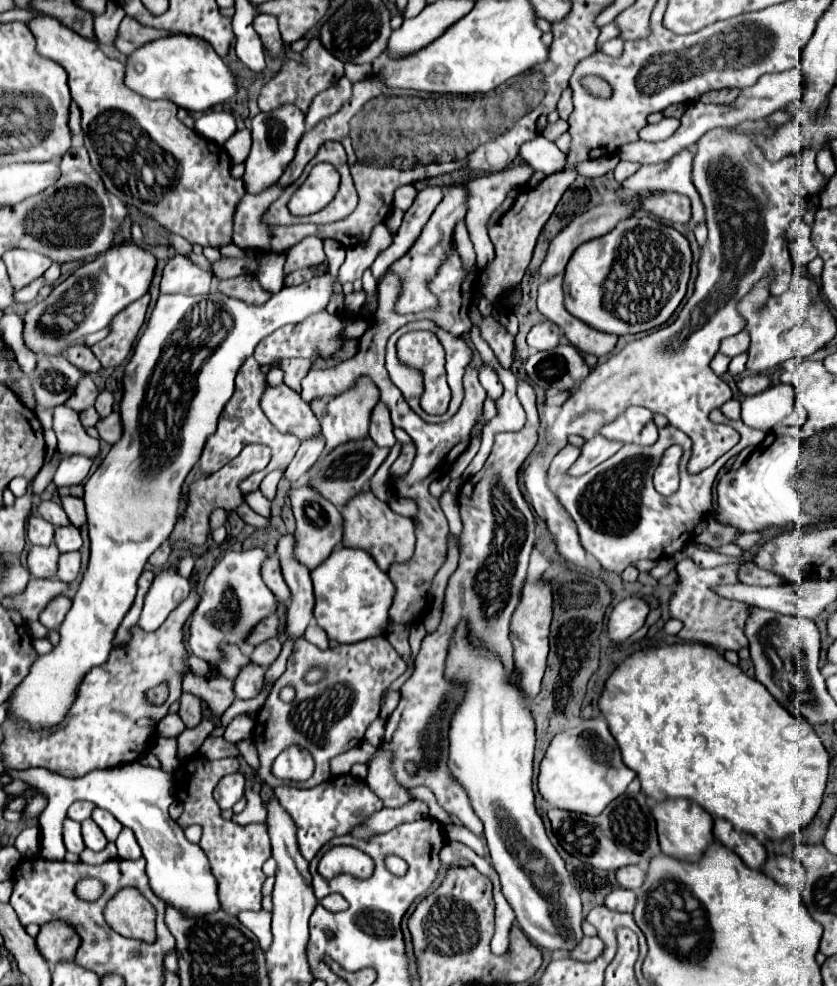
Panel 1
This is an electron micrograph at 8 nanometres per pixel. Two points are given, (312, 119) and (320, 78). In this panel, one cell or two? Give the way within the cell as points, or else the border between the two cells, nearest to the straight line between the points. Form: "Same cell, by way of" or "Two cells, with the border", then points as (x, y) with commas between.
Two cells, with the border (305, 113), (308, 113), (312, 100), (320, 92), (332, 88), (333, 85), (338, 83), (340, 78), (345, 76)

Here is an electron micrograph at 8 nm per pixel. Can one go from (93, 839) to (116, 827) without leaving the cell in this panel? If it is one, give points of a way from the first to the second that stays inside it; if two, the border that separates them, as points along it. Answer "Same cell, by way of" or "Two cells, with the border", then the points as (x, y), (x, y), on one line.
Two cells, with the border (92, 819), (100, 827), (100, 830), (103, 832), (103, 835), (108, 839), (108, 842)

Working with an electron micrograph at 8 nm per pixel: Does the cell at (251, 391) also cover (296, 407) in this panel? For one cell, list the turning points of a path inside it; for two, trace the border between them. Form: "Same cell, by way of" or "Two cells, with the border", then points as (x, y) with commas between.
Two cells, with the border (268, 384), (265, 387), (264, 395), (261, 397), (261, 407), (264, 414), (281, 433), (293, 434), (301, 441)

